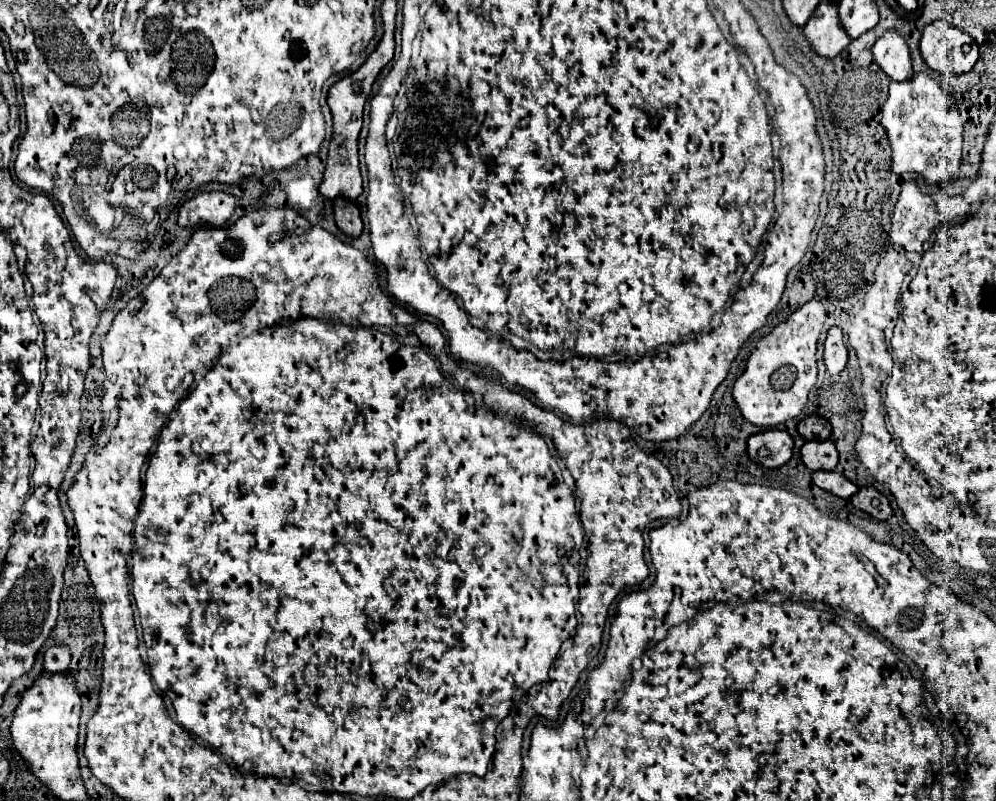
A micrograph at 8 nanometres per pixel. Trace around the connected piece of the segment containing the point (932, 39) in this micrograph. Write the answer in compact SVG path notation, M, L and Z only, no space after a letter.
M933 21L923 29L919 51L923 63L943 75L967 73L979 59L977 43L961 29L943 21Z

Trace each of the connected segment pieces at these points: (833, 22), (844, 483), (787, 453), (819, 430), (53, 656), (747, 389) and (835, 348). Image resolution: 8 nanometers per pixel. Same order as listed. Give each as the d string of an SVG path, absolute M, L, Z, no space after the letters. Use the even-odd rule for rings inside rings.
M819 3L819 7L813 11L811 19L803 27L805 39L811 43L811 49L827 59L833 59L839 55L851 39L839 31L839 21L835 19L835 7L827 7L827 3Z
M815 471L815 473L811 475L811 479L813 479L813 483L815 483L819 489L823 489L823 491L827 491L827 493L833 493L833 495L837 495L837 497L841 497L841 499L849 499L849 497L855 495L857 489L859 489L859 487L855 487L851 481L843 479L843 477L841 477L839 473L835 473L835 471Z
M779 429L761 431L761 433L751 435L747 439L747 455L755 463L761 463L763 467L769 467L769 469L775 469L775 467L785 465L791 459L791 449L793 449L793 439L785 431L779 431ZM759 447L769 447L771 457L765 459L765 461L761 461L757 457L757 449Z
M809 415L803 421L799 421L797 431L805 441L827 441L831 435L831 425L827 423L827 419L819 417L819 415Z
M53 645L43 653L43 671L61 673L69 665L69 649L65 645Z
M809 301L787 321L779 323L769 335L761 337L747 361L745 373L733 385L733 399L745 421L757 427L775 427L801 413L807 395L817 381L817 339L823 329L825 307L821 301Z
M831 327L827 331L823 361L825 361L827 373L831 373L831 375L843 371L843 367L847 365L847 347L843 343L843 333L839 327Z

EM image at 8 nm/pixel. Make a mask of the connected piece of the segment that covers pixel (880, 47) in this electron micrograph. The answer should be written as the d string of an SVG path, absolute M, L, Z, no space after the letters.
M887 31L871 47L875 63L887 73L891 81L907 81L913 75L911 57L905 39L897 31Z

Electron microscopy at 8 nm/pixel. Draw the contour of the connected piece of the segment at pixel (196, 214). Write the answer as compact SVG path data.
M223 191L197 193L179 209L179 227L197 227L197 225L225 225L233 211L237 199Z

